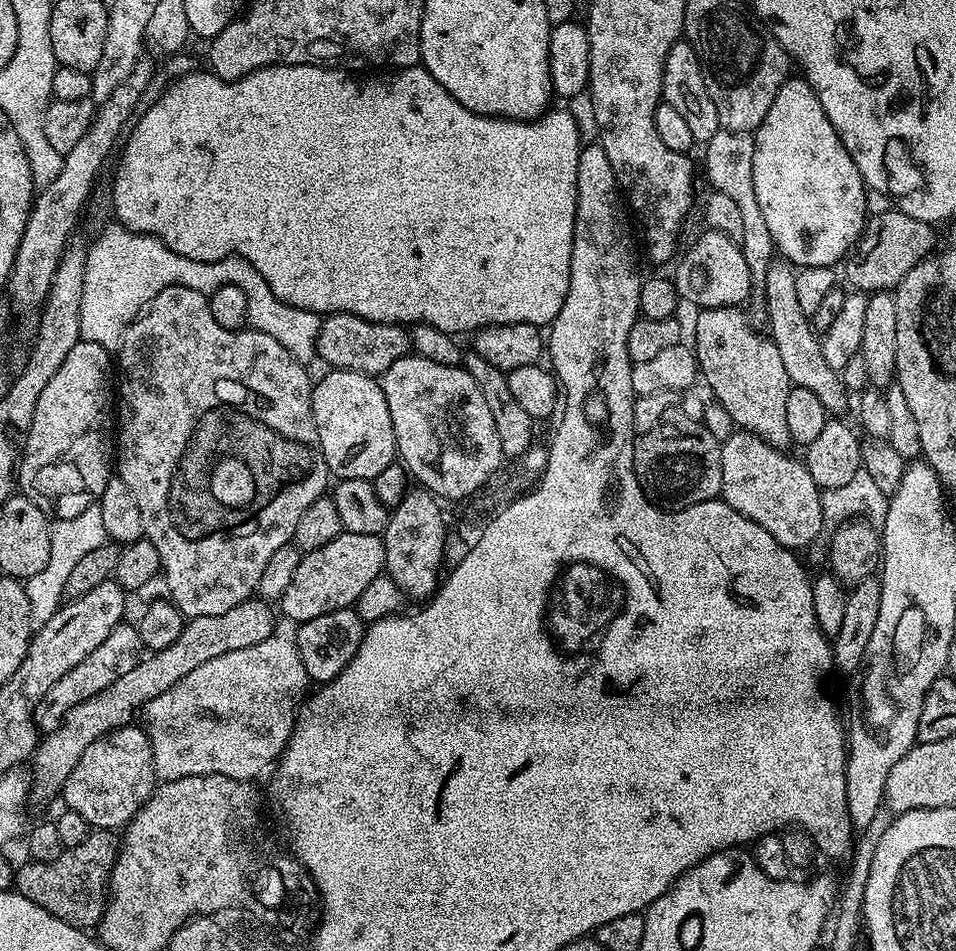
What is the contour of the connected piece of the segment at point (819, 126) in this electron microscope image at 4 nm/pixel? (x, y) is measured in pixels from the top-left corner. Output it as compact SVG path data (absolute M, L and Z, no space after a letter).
M785 80L774 98L774 106L770 106L770 114L766 114L766 118L756 129L754 139L754 194L757 195L758 204L762 208L762 218L766 218L766 224L773 236L775 251L783 259L800 268L831 268L839 265L853 251L854 245L865 231L866 185L858 166L840 141L830 118L826 118L826 110L822 110L822 102L814 94L807 80Z

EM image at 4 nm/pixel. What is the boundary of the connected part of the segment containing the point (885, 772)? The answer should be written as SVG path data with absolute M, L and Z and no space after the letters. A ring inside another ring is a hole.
M866 696L864 700L868 702L870 708L850 710L850 719L846 724L846 747L848 749L848 766L844 770L846 774L846 806L850 810L853 829L856 830L863 830L869 826L875 811L885 803L886 778L890 778L890 770L894 770L894 762L902 759L912 749L913 744L917 743L916 731L918 730L918 718L908 718L904 712L900 712L902 702L898 702L898 704L894 704L892 700L882 702L878 696L874 696L872 700L868 700L868 696Z

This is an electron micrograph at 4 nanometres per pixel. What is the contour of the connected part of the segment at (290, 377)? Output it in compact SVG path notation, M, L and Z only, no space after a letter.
M181 284L166 286L148 303L143 313L136 317L120 340L120 372L124 375L124 385L120 392L120 472L118 479L126 482L142 510L144 536L154 546L158 546L163 579L168 579L168 592L173 604L185 618L200 615L222 615L249 599L259 589L262 570L270 562L274 550L286 546L296 535L298 518L306 514L306 506L325 495L324 488L330 481L330 473L324 456L320 452L320 439L316 423L312 417L313 377L308 377L309 369L291 356L270 334L255 330L238 332L238 338L224 334L218 322L210 320L208 296L198 290L190 290Z

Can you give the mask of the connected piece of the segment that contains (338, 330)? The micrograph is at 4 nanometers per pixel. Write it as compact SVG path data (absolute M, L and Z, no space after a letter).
M333 312L331 314L325 315L320 321L320 333L318 334L318 338L316 339L316 354L321 361L324 359L325 362L329 364L327 366L329 369L343 370L345 372L361 372L362 374L366 374L367 376L371 376L373 378L380 378L383 377L386 370L390 370L390 366L394 366L394 362L398 362L398 358L409 355L409 352L410 336L409 333L405 331L403 327L401 327L401 325L379 324L378 322L374 322L373 320L367 320L366 318L355 316L354 314L350 314L349 312Z

